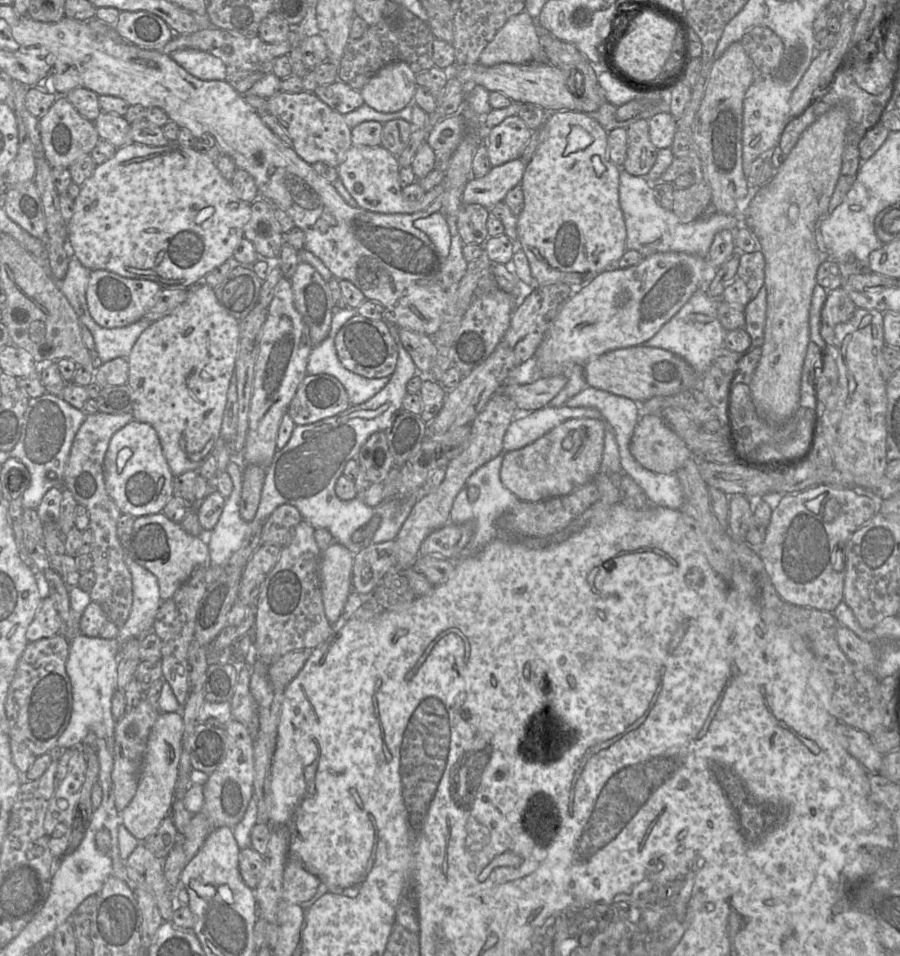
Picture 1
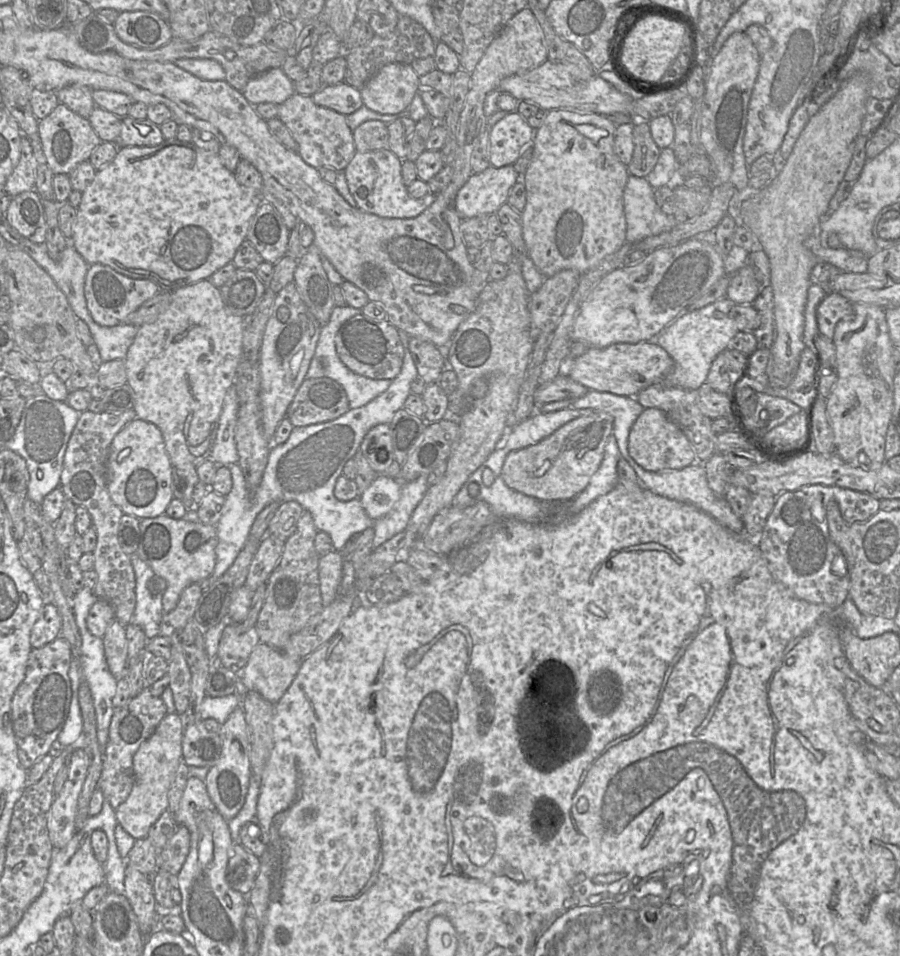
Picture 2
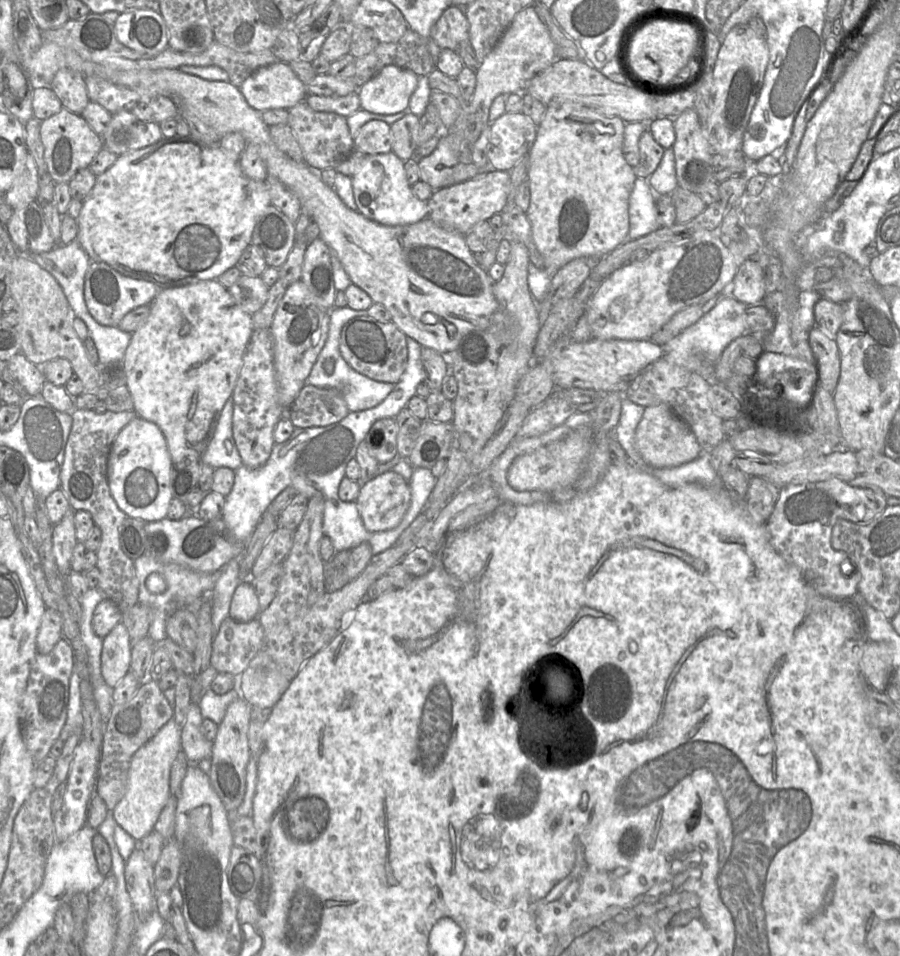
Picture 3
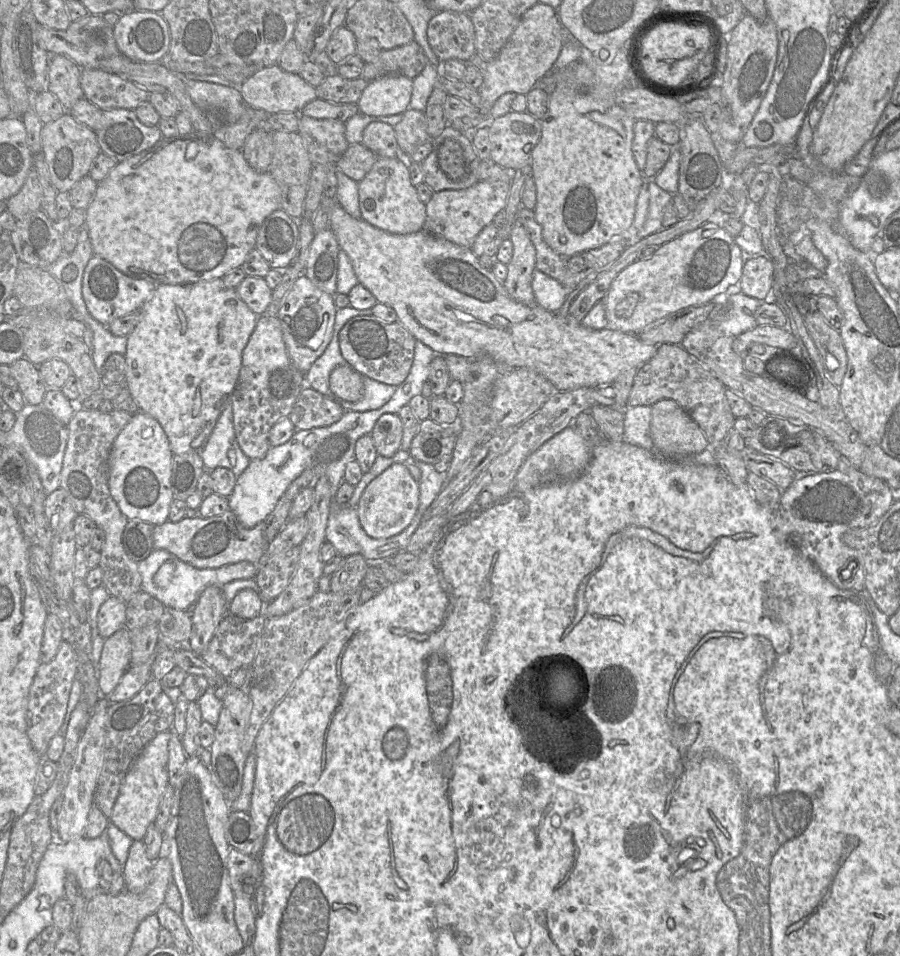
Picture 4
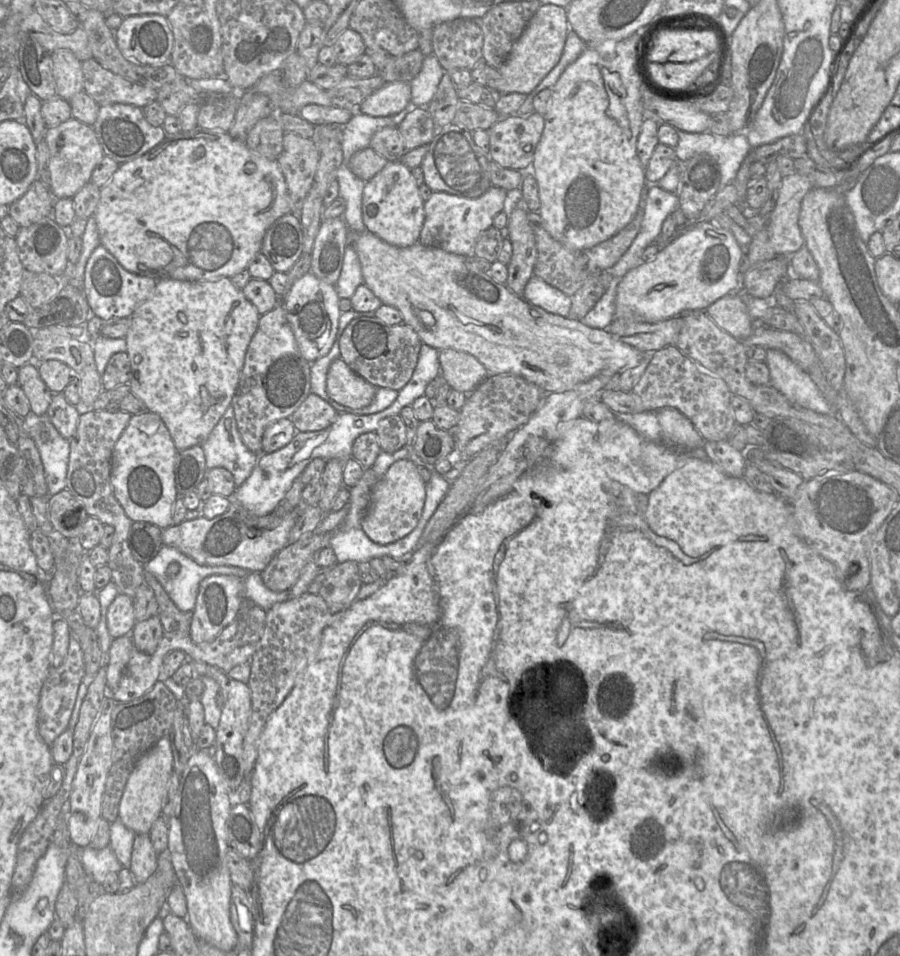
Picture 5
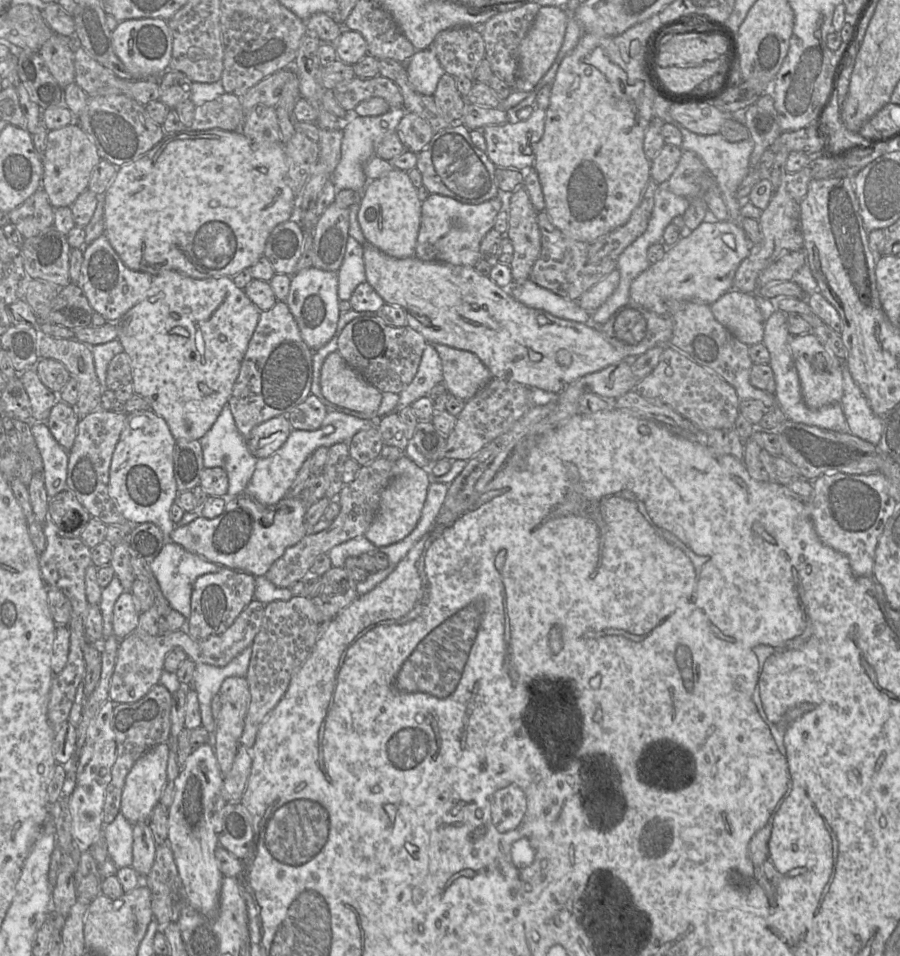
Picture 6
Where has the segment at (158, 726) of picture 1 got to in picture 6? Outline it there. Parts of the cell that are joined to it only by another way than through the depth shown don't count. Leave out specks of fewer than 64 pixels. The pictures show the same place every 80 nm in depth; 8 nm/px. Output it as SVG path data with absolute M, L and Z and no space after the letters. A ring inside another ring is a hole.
M161 743L146 752L126 777L120 813L132 824L149 822L167 782L170 746Z

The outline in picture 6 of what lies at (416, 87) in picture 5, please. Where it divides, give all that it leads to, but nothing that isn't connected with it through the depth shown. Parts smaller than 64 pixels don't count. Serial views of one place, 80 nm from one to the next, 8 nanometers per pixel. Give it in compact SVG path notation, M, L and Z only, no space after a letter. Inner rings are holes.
M432 45L416 50L406 62L406 67L411 87L423 95L434 95L440 78L446 73Z

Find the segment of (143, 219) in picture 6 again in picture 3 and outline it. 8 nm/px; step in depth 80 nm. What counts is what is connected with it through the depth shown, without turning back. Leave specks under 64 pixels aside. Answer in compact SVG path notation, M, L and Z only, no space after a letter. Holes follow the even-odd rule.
M190 136L163 137L157 143L118 156L109 169L96 177L94 187L82 202L82 209L77 218L78 235L76 239L91 261L105 262L126 276L152 281L158 289L185 286L205 280L217 280L227 269L235 266L243 250L252 241L252 233L258 219L269 205L271 205L271 199L265 180L259 181L247 177L241 170L239 160L227 156L219 144L204 145Z

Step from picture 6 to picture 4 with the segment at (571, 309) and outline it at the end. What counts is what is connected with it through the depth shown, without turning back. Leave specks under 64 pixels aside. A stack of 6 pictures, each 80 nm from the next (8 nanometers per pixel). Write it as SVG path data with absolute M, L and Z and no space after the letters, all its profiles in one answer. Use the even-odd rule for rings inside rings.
M538 269L533 272L532 289L536 303L553 313L559 310L569 294L559 281Z

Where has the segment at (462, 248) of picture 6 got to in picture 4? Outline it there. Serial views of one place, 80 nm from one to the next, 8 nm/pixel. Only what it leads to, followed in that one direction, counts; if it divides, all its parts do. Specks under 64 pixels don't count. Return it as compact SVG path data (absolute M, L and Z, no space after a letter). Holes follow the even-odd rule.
M479 180L465 189L434 192L426 203L424 230L455 244L471 248L481 230L492 223L498 212L505 210L509 190L508 182Z

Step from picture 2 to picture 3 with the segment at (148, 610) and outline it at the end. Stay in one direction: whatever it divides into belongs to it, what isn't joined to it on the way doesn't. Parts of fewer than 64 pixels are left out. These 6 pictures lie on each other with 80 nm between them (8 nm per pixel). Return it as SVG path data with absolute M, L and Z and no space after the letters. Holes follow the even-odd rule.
M148 555L138 557L134 560L134 565L139 581L138 602L148 606L153 612L153 620L148 631L148 636L153 642L159 642L167 637L166 619L173 607L177 605L179 608L186 608L187 605L191 604L202 595L210 594L220 574L220 571L204 573L188 569L175 563L164 564ZM154 572L160 573L167 583L166 590L159 594L151 593L146 586L148 576Z

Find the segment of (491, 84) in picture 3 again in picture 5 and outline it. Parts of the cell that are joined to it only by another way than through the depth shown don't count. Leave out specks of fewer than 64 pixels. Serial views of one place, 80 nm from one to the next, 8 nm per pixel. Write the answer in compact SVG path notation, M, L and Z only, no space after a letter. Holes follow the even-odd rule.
M553 4L541 5L520 38L514 43L506 61L498 69L502 79L497 94L531 93L559 62L568 31L566 8Z

